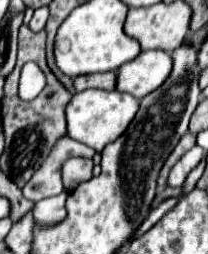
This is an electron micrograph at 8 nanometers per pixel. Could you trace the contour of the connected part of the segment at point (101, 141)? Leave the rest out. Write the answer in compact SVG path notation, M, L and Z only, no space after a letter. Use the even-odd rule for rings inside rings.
M86 89L82 93L76 93L70 103L66 105L66 121L68 121L68 137L92 147L94 151L102 151L108 143L116 141L126 127L130 125L132 117L138 109L138 99L120 93L120 91L100 91L100 89Z

